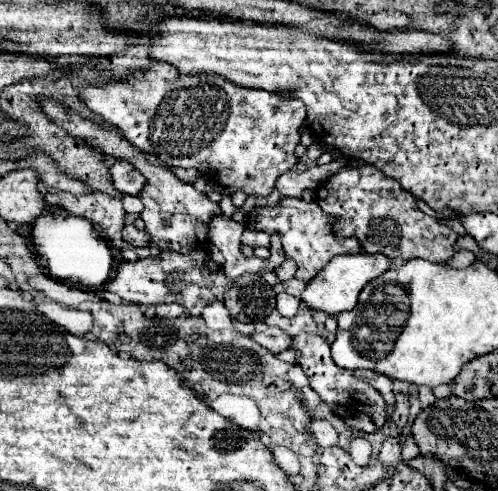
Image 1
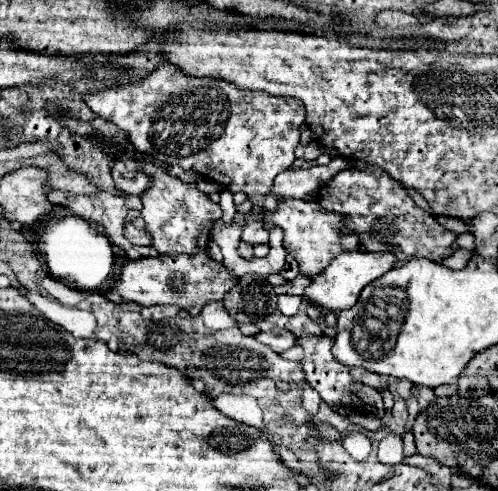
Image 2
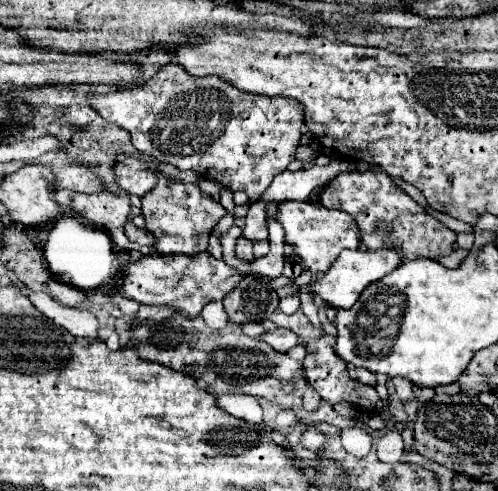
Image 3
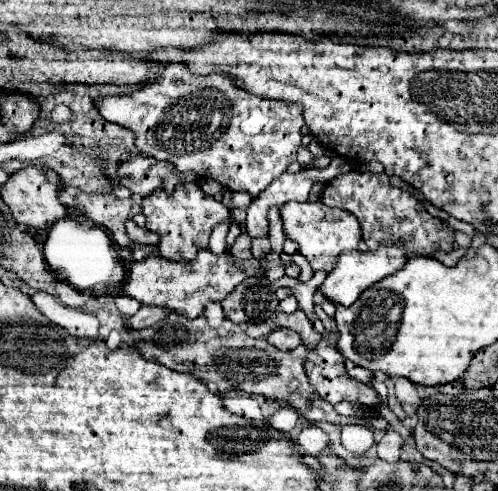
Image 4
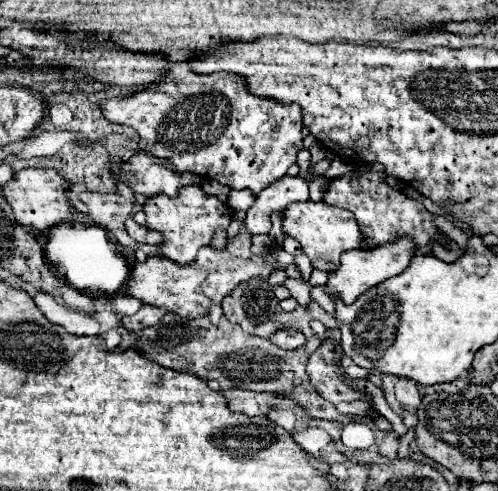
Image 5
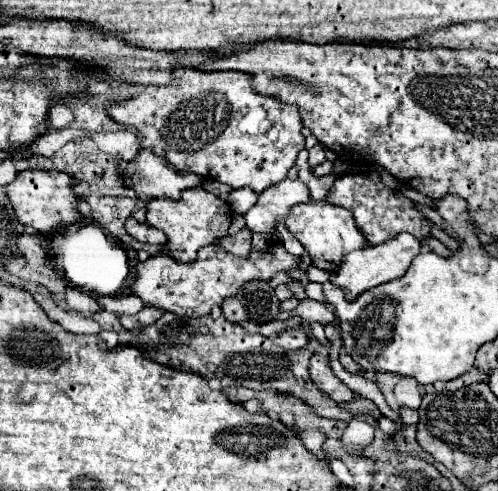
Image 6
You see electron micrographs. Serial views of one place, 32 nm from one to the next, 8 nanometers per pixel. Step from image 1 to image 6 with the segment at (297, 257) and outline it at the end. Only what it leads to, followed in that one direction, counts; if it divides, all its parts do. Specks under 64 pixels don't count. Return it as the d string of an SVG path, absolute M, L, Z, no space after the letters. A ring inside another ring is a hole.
M310 200L304 204L296 204L286 220L286 226L312 256L312 264L326 272L334 272L340 266L344 254L368 246L364 234L354 224L352 212L348 212L346 208L336 208L334 204L328 202Z

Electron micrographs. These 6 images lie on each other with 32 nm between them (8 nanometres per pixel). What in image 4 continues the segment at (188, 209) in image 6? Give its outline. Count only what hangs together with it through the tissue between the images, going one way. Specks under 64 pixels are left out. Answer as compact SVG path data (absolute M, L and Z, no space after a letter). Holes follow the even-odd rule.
M196 182L176 186L172 196L168 196L164 190L146 196L142 202L142 212L146 216L146 228L160 234L160 256L184 262L194 260L200 248L208 248L208 240L214 226L230 220L230 210L216 198L206 196Z

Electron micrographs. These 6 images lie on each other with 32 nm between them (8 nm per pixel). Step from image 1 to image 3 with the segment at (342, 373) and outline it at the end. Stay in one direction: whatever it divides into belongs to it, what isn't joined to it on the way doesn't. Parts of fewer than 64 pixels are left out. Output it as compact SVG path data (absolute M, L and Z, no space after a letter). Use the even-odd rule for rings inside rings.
M324 334L320 340L314 340L314 342L306 344L308 354L304 358L304 372L306 372L306 378L308 378L310 386L330 404L350 402L350 404L354 404L354 406L358 406L362 410L382 412L384 404L382 404L378 392L372 386L366 386L366 384L358 382L358 380L350 380L346 364L344 364L344 360L340 360L340 356L336 356L334 346L336 346L336 336L330 336L330 334Z

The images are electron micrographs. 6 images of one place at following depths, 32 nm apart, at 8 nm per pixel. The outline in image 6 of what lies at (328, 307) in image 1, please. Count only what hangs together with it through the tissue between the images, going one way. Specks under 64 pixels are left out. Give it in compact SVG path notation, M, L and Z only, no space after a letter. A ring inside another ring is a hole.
M396 234L392 240L378 244L378 246L366 246L362 250L354 250L348 256L344 256L342 266L338 268L336 274L330 276L330 280L346 290L346 298L354 300L358 294L380 286L384 282L392 282L398 280L400 276L404 276L404 272L410 268L412 260L420 254L422 250L422 242L418 238L414 238L412 234Z

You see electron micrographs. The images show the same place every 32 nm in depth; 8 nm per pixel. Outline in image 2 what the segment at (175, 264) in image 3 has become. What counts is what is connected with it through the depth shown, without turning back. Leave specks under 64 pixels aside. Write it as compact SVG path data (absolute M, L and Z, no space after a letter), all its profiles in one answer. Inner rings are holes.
M206 254L196 256L156 256L156 258L140 258L134 262L126 262L118 282L112 286L124 300L136 302L140 306L152 304L174 304L188 312L190 316L198 316L200 310L214 300L222 300L226 292L236 286L238 276L234 276L222 262L212 260Z

